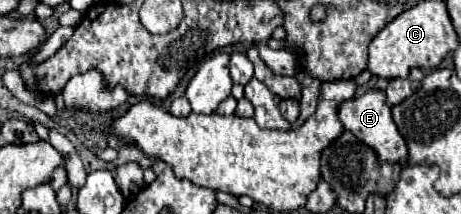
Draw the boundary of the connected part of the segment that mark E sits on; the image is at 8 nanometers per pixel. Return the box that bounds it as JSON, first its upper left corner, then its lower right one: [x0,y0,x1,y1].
[339,90,407,166]

